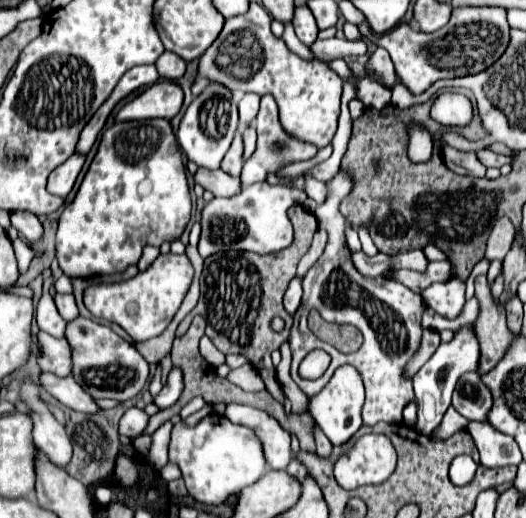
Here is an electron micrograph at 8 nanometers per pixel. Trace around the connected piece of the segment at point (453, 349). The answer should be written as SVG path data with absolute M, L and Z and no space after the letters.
M467 325L455 333L451 343L439 345L433 357L417 371L417 375L413 377L413 391L415 403L419 407L417 431L421 435L431 435L431 431L441 423L445 411L451 405L451 393L455 389L457 379L467 371L477 371L477 365L479 365L479 343L473 335L473 327Z

